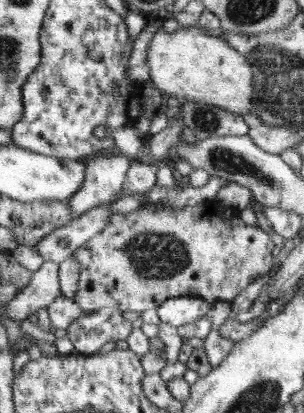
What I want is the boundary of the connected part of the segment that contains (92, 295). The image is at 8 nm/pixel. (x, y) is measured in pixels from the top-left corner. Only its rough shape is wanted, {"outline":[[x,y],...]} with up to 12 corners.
{"outline":[[217,202],[113,214],[74,302],[233,302],[275,241]]}

